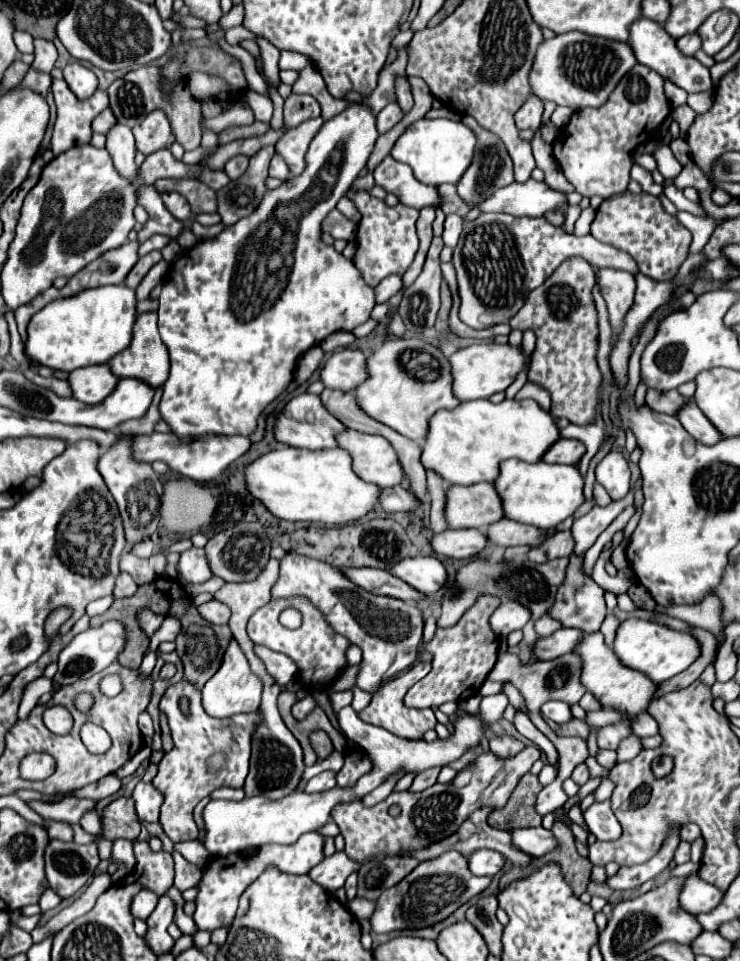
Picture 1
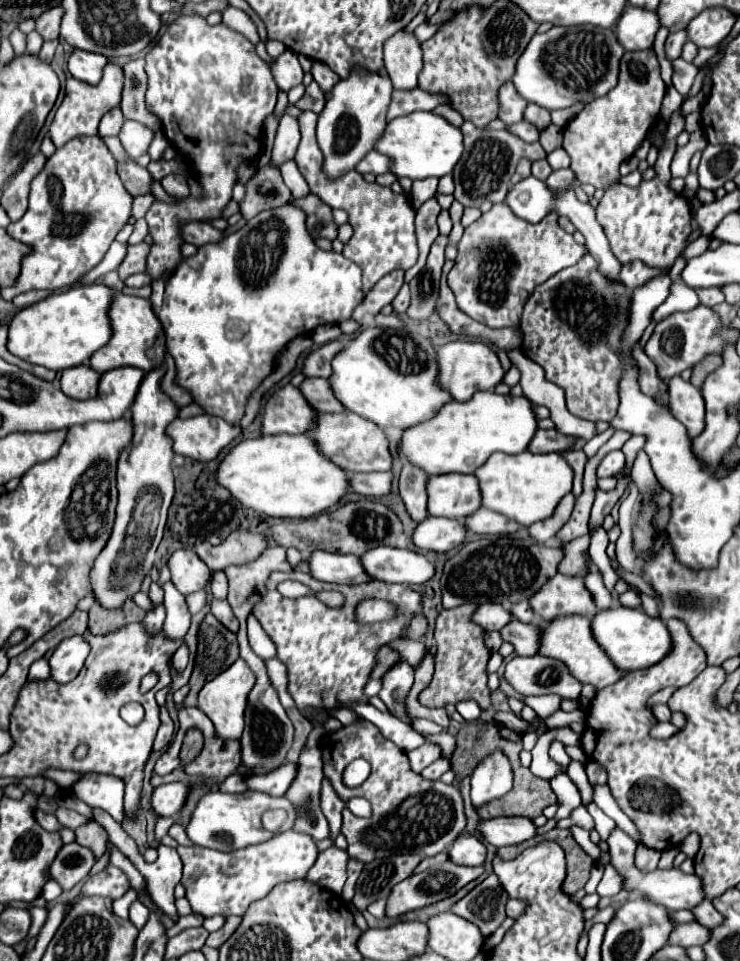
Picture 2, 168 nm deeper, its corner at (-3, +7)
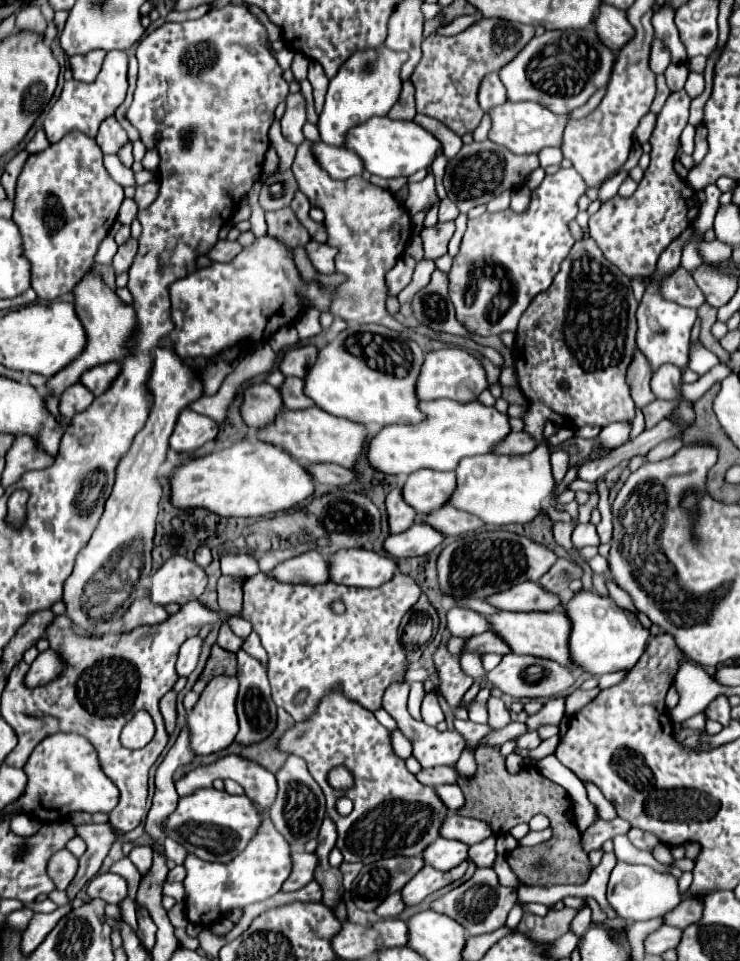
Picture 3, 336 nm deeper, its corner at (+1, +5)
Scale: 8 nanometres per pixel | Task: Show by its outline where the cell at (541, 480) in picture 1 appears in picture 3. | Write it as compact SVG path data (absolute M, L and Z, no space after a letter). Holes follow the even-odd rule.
M542 433L542 443L528 455L474 455L460 461L458 469L458 487L450 497L450 503L456 509L468 511L480 517L488 525L510 525L510 523L528 523L542 511L542 501L550 497L556 487L548 439Z

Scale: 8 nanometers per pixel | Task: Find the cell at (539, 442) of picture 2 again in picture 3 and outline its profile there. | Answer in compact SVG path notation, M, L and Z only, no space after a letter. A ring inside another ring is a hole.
M526 431L520 433L510 433L496 449L494 453L504 453L504 455L524 455L534 451L536 439L532 435L526 435Z

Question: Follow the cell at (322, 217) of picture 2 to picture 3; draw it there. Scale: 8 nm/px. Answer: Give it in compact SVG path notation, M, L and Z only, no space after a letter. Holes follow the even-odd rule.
M290 207L266 213L266 223L268 223L270 235L278 237L280 241L292 247L306 247L306 243L310 241L306 227L298 221L296 213Z

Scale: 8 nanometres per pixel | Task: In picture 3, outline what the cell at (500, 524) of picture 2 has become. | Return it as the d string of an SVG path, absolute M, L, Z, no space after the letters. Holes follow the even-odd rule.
M452 505L440 507L438 511L426 515L426 519L422 517L422 521L430 523L438 531L442 531L444 535L462 535L462 533L470 533L470 531L484 527L482 519L478 519L476 515L470 515L466 511L460 511Z

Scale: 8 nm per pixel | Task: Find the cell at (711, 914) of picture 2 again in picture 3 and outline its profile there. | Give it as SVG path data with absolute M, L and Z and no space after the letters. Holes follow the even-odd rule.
M702 897L684 899L676 909L664 915L664 923L680 929L686 929L690 923L698 923L698 919L702 919L702 903Z

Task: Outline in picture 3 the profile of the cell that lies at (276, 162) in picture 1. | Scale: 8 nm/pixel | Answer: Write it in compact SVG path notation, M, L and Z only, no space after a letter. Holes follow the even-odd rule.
M300 93L286 97L286 113L282 117L282 135L286 141L300 145L304 141L302 125L306 123L304 97Z

